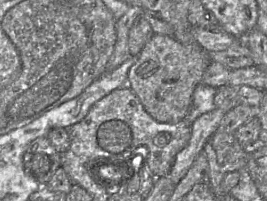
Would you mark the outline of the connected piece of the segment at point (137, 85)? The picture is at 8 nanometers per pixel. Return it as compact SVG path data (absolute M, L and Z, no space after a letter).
M154 34L128 71L127 86L155 120L176 123L186 119L195 88L211 63L210 53L198 44L184 45L173 36Z

